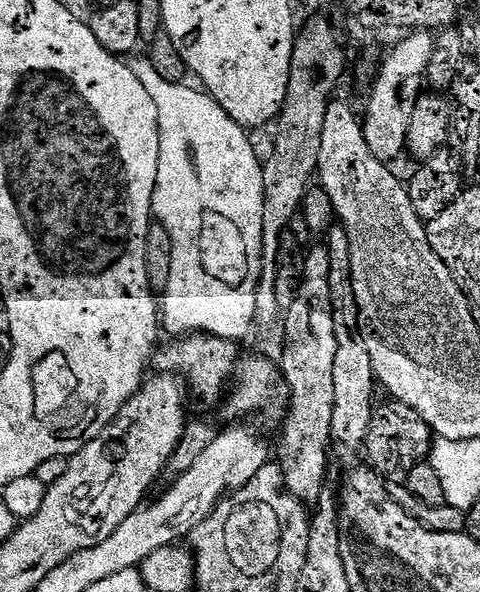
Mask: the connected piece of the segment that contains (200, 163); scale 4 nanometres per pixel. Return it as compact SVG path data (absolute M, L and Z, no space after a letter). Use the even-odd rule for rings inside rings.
M142 55L138 62L133 62L132 68L136 79L144 83L144 91L152 95L152 103L156 103L156 115L160 123L160 159L156 171L156 187L154 188L153 216L157 224L162 225L172 235L172 275L168 279L168 287L160 297L160 325L163 330L170 332L171 338L177 339L196 333L211 333L214 337L222 337L226 341L241 342L241 337L247 336L252 325L254 311L254 293L258 290L258 281L262 277L262 232L264 231L264 175L262 174L263 162L258 161L258 153L250 142L251 134L238 125L220 107L209 93L201 88L189 89L189 84L163 79L152 67L149 56Z

